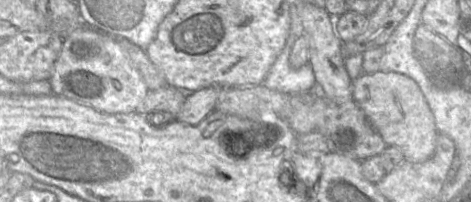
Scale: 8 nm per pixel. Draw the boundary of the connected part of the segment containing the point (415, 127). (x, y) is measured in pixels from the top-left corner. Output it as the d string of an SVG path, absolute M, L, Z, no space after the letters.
M395 72L363 73L352 81L352 98L385 143L402 151L404 160L420 163L434 154L438 135L434 116L413 79Z

